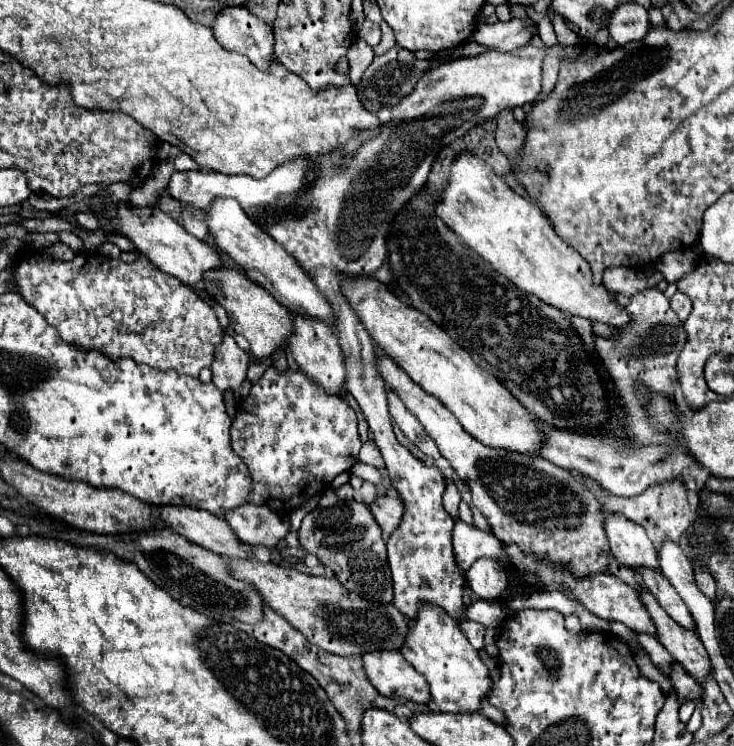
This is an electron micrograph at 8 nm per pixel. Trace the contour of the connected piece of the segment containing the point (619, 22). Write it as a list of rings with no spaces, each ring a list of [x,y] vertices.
[[[637,2],[619,4],[613,12],[607,28],[609,28],[609,34],[615,38],[615,42],[619,46],[643,40],[645,32],[649,30],[645,6],[641,6]]]

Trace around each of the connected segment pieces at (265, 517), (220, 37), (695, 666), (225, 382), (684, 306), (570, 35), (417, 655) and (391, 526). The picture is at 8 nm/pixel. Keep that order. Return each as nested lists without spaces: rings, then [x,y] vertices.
[[[241,504],[241,508],[227,510],[223,520],[243,542],[249,544],[275,546],[289,532],[289,520],[281,520],[281,516],[269,512],[265,506]]]
[[[227,6],[217,12],[215,24],[211,26],[215,40],[229,52],[243,54],[257,68],[265,70],[269,68],[269,60],[275,60],[273,32],[263,20],[257,20],[257,16],[241,7]]]
[[[647,588],[637,590],[641,602],[645,604],[655,628],[659,642],[667,648],[667,652],[695,678],[701,680],[711,672],[709,656],[699,640],[699,636],[693,630],[687,630],[679,626],[669,614],[663,612],[659,602],[651,596]]]
[[[225,334],[223,342],[215,350],[215,360],[211,364],[213,384],[219,390],[235,390],[245,380],[249,366],[249,354],[241,350],[235,340]]]
[[[675,292],[675,296],[671,298],[671,308],[679,316],[679,320],[683,322],[689,316],[689,312],[691,312],[691,300],[685,294]]]
[[[555,15],[552,18],[552,24],[556,33],[558,43],[560,45],[572,45],[578,43],[578,34],[569,29],[569,27],[567,26],[563,18],[561,18],[561,16]]]
[[[421,604],[417,616],[409,620],[401,654],[421,676],[425,676],[431,688],[431,698],[441,712],[475,712],[479,710],[481,698],[489,694],[491,680],[487,666],[479,660],[477,650],[469,644],[459,622],[435,604]]]
[[[395,494],[377,496],[373,500],[373,504],[369,506],[369,510],[373,512],[373,518],[381,526],[383,534],[391,534],[397,528],[397,524],[401,522],[401,516],[403,516],[403,504]]]

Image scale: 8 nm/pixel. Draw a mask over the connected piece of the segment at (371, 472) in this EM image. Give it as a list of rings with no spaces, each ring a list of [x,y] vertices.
[[[358,463],[350,469],[350,477],[357,476],[366,481],[373,483],[374,485],[380,484],[382,482],[381,475],[376,470],[376,468],[367,465]]]

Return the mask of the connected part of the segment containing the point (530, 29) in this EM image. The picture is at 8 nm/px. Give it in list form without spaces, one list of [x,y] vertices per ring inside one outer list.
[[[531,18],[527,20],[515,20],[509,22],[497,22],[497,24],[479,24],[473,32],[473,40],[481,46],[485,46],[489,52],[513,52],[517,48],[523,48],[529,44],[529,38],[535,32],[535,22]]]

